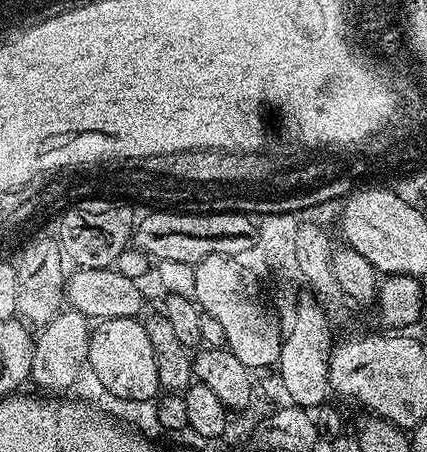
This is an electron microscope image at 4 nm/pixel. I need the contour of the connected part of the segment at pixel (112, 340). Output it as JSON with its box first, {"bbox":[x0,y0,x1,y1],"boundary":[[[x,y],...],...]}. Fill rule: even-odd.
{"bbox":[86,317,161,398],"boundary":[[[117,317],[98,321],[91,330],[86,367],[97,376],[101,386],[117,398],[145,397],[161,388],[147,324],[136,317]]]}

